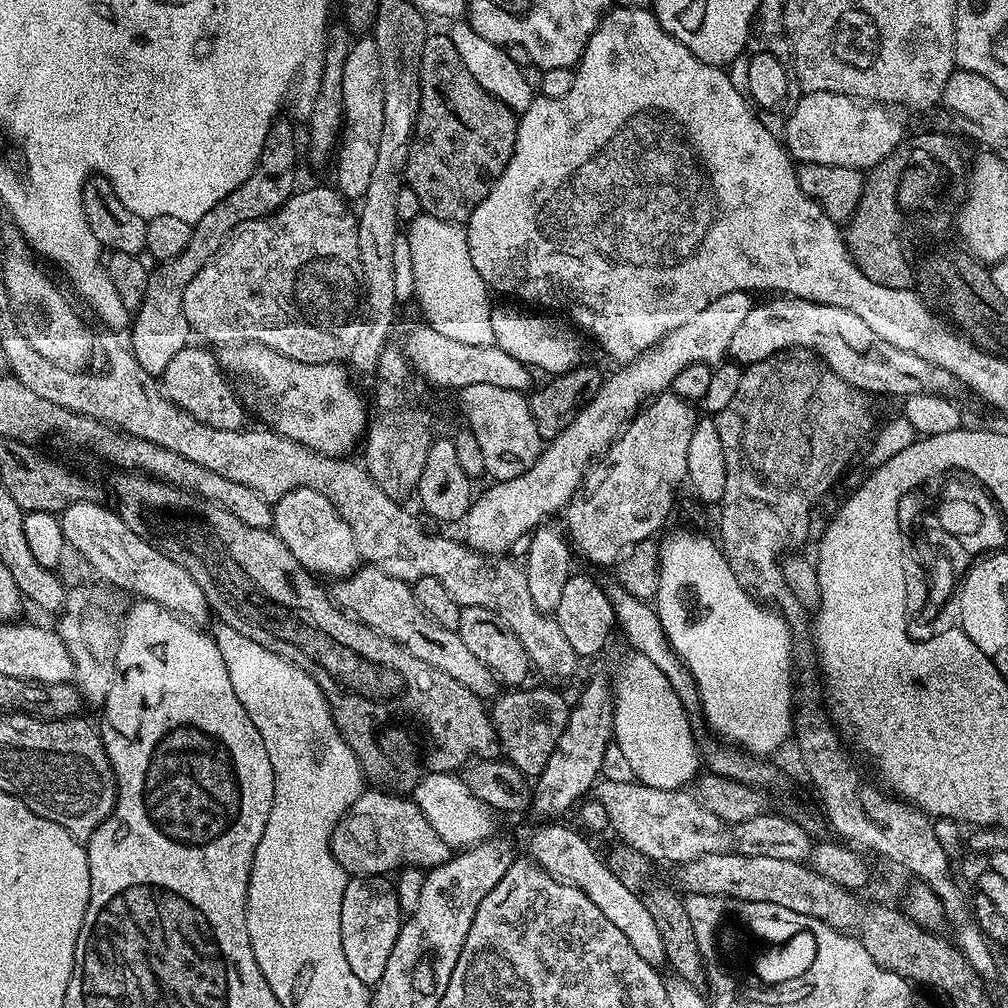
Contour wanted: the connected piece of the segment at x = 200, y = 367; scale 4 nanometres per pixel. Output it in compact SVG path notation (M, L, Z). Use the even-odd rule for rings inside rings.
M189 346L178 350L178 354L170 358L170 366L166 366L162 377L163 395L173 404L178 405L183 412L188 412L194 419L206 426L214 426L218 430L241 431L245 427L244 404L236 397L231 384L233 381L222 367L218 356L207 352L207 350L212 351L207 347L204 348Z

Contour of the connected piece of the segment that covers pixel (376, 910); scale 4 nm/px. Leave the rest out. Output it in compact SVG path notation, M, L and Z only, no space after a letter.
M353 875L349 879L340 915L342 950L350 962L350 970L354 970L363 984L375 986L382 978L386 962L390 962L390 950L394 950L394 942L398 942L401 923L400 903L391 879L383 875Z

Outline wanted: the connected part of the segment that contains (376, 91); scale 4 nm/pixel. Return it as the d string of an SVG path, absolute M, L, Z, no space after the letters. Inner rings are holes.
M375 39L357 40L351 45L343 67L344 124L338 151L335 153L337 156L336 181L334 181L340 195L352 202L364 197L366 186L370 186L370 174L378 158L378 142L382 142L382 126L384 125L384 84L380 80L382 78L380 51Z

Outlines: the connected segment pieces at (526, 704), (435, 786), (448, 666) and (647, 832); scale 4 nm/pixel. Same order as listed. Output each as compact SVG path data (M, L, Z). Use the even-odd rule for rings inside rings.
M527 688L497 695L490 715L499 751L504 751L501 752L503 759L514 765L523 776L539 778L546 762L550 762L550 754L554 754L554 746L558 746L558 738L562 738L562 730L566 730L570 704L548 688Z
M446 770L425 773L417 781L412 798L432 824L432 828L438 832L438 836L453 849L475 847L493 835L493 811L487 804L469 794L468 787L459 775L454 776Z
M364 564L351 575L341 577L333 584L335 585L331 586L330 595L341 610L402 645L414 657L464 684L482 700L493 699L499 693L500 684L493 670L474 656L457 631L438 626L425 614L407 581L394 578L378 567Z
M601 779L595 785L594 798L606 810L609 829L620 835L617 836L619 843L630 845L653 862L665 860L679 866L706 854L733 851L729 825L710 814L695 791L655 788L636 780L610 782Z

